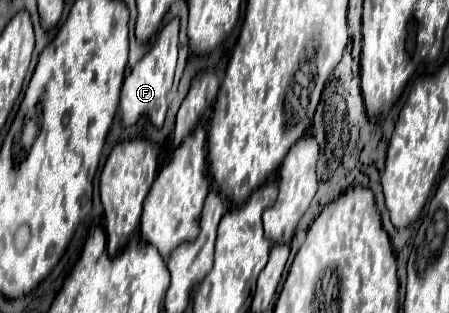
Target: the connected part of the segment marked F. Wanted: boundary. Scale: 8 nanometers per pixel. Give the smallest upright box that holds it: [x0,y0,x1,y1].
[120,19,178,127]

